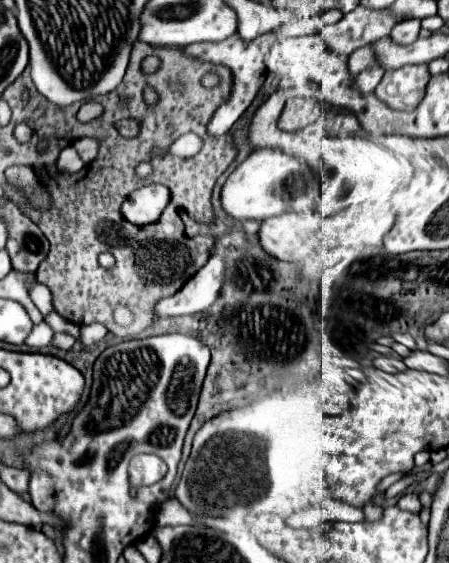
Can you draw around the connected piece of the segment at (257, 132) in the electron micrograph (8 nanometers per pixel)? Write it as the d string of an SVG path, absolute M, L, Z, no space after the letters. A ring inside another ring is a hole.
M274 92L258 110L250 126L250 144L256 148L278 148L284 152L294 154L294 134L288 134L286 130L280 130L277 126L280 110L286 108L286 92Z

